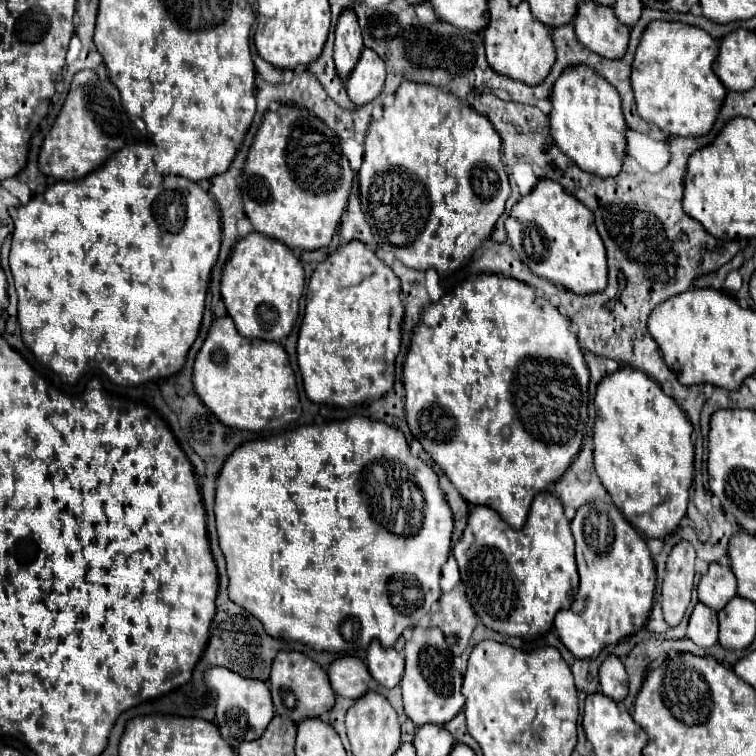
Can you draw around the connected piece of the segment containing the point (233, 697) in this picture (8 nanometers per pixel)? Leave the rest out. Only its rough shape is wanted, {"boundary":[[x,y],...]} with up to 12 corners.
{"boundary":[[224,667],[204,675],[216,691],[222,737],[236,749],[274,717],[264,681]]}

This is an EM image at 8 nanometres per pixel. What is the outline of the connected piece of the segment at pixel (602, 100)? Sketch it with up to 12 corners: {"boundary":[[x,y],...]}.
{"boundary":[[586,65],[552,89],[550,133],[580,169],[626,157],[618,91]]}

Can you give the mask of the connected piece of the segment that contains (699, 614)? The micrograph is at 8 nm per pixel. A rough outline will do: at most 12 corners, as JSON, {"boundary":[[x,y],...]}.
{"boundary":[[698,603],[688,623],[688,639],[700,647],[718,641],[718,619]]}

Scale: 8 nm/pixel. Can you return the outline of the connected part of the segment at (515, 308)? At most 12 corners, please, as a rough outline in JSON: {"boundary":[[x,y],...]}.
{"boundary":[[496,273],[432,303],[406,419],[470,505],[526,523],[570,467],[590,371]]}

